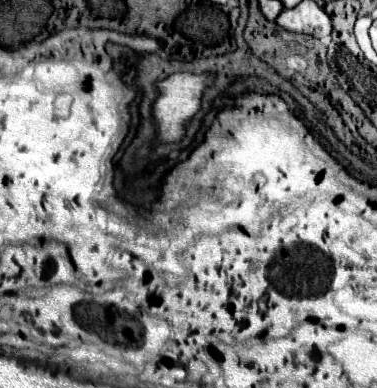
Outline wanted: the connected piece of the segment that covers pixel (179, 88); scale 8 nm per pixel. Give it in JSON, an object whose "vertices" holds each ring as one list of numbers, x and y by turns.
{"vertices":[[173,73,159,83,161,95,153,105,161,141,179,141,185,121,201,109,201,97,209,85,209,75]]}

